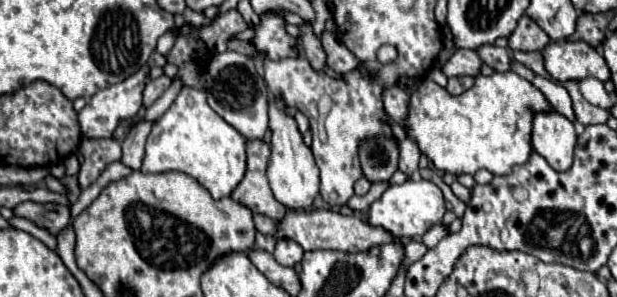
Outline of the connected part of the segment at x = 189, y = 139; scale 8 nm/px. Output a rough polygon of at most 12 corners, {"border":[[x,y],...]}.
{"border":[[182,87],[152,125],[142,173],[180,171],[214,199],[246,171],[246,139]]}

